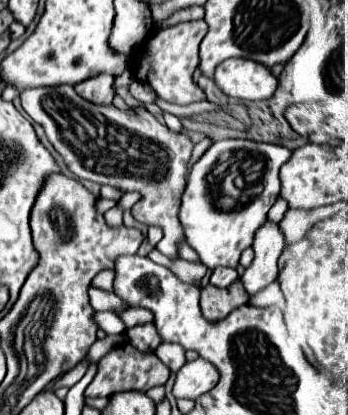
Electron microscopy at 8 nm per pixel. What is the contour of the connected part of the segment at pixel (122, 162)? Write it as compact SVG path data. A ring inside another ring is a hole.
M58 85L58 87L36 87L20 93L24 111L44 127L48 141L54 145L54 149L62 155L66 167L80 179L88 179L94 183L104 183L110 187L116 187L122 193L136 191L140 193L140 201L136 203L136 221L146 227L160 227L164 231L162 237L162 249L170 259L178 259L178 249L182 241L186 239L184 229L178 219L182 193L186 187L186 175L188 175L188 161L192 157L194 143L188 137L188 133L170 131L164 123L160 123L146 107L130 107L128 111L118 109L114 103L110 105L96 105L88 99L80 97L74 91L74 85Z

